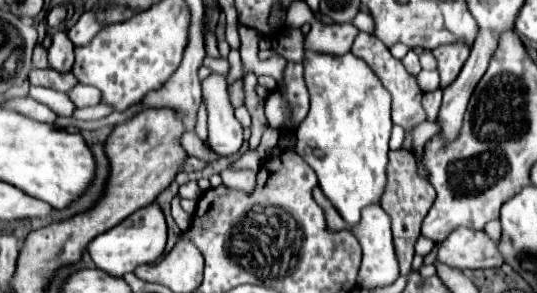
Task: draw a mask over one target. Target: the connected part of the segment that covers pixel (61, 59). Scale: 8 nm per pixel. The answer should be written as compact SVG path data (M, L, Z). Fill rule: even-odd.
M55 32L53 34L53 44L49 48L49 66L61 74L71 72L75 62L75 54L73 54L73 44L67 38L65 32Z

